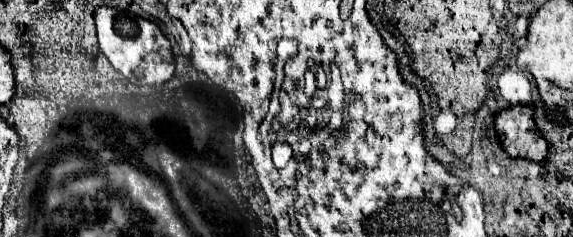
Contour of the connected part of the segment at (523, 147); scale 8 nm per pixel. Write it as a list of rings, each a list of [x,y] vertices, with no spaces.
[[[509,106],[503,108],[497,116],[495,116],[495,132],[497,136],[501,136],[501,146],[507,152],[509,158],[523,158],[523,160],[531,160],[531,162],[541,162],[547,156],[547,142],[541,138],[541,134],[535,130],[535,122],[533,122],[533,108],[531,106]]]

